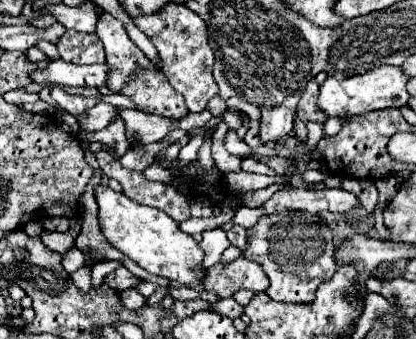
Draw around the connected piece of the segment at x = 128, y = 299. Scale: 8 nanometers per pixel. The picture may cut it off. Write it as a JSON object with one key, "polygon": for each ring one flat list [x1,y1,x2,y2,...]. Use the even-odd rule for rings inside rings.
{"polygon":[[128,288,128,290,120,292,120,300,122,300,122,304,124,304,126,308,136,310,136,308,142,308,148,298,144,298,136,288]]}

